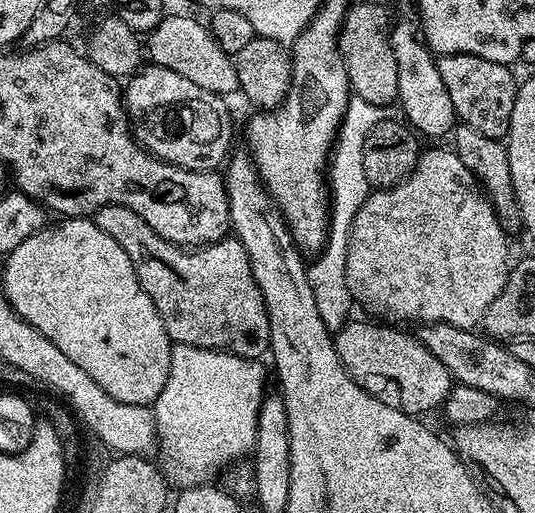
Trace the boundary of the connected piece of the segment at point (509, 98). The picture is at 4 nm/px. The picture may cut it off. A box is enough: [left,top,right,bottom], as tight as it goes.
[437,54,518,141]

